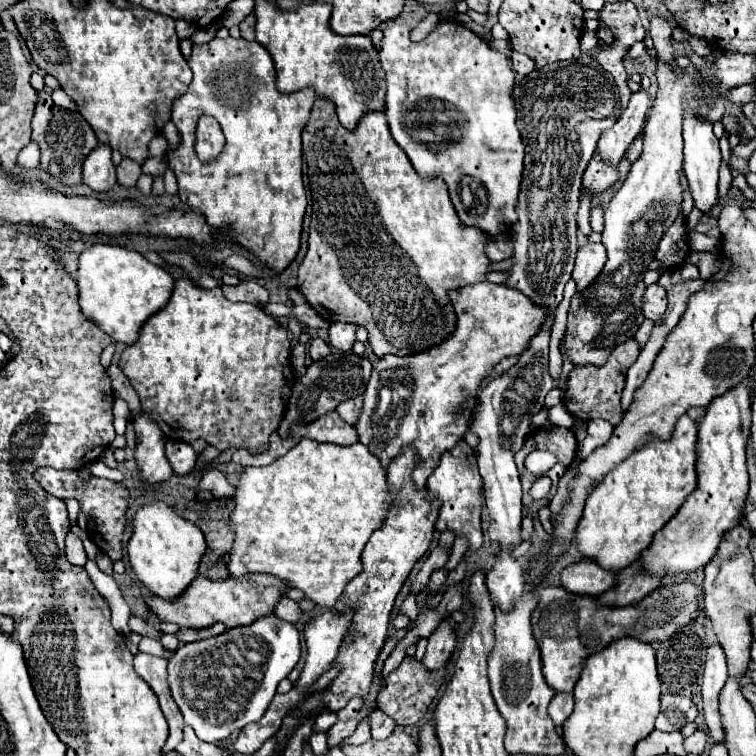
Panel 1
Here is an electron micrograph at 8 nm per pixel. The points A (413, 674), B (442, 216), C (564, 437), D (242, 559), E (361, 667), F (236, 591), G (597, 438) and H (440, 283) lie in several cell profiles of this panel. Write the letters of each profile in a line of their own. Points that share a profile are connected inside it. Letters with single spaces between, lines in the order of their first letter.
A
B H
C
D
E
F
G

